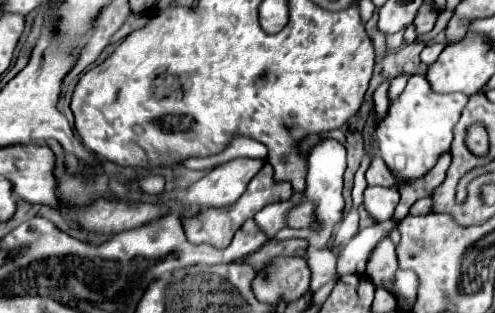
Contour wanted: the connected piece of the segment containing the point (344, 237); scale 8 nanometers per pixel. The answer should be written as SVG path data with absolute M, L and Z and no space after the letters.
M351 208L351 212L347 214L347 218L341 222L341 228L339 232L335 232L335 244L345 244L349 238L353 238L357 234L357 222L359 222L359 216L357 216L357 210Z

